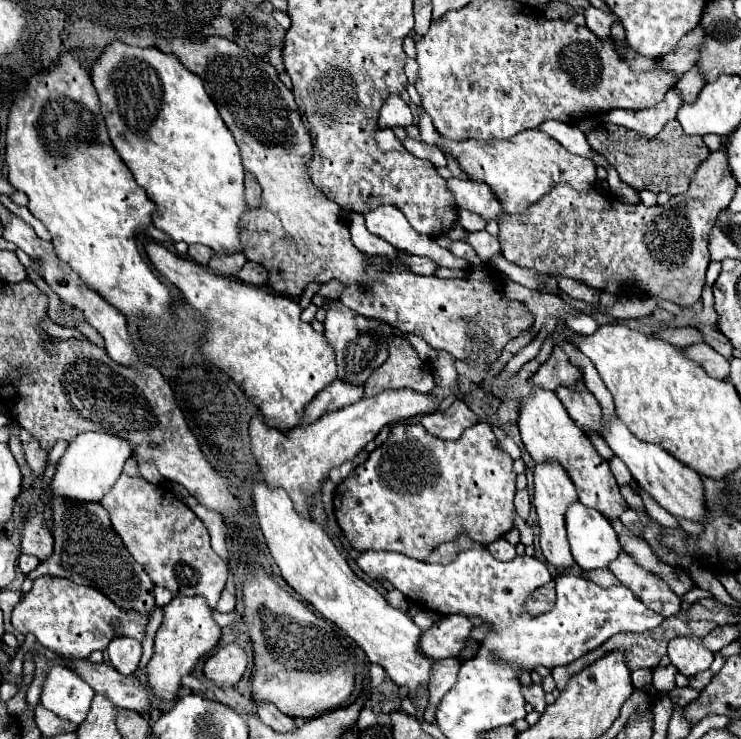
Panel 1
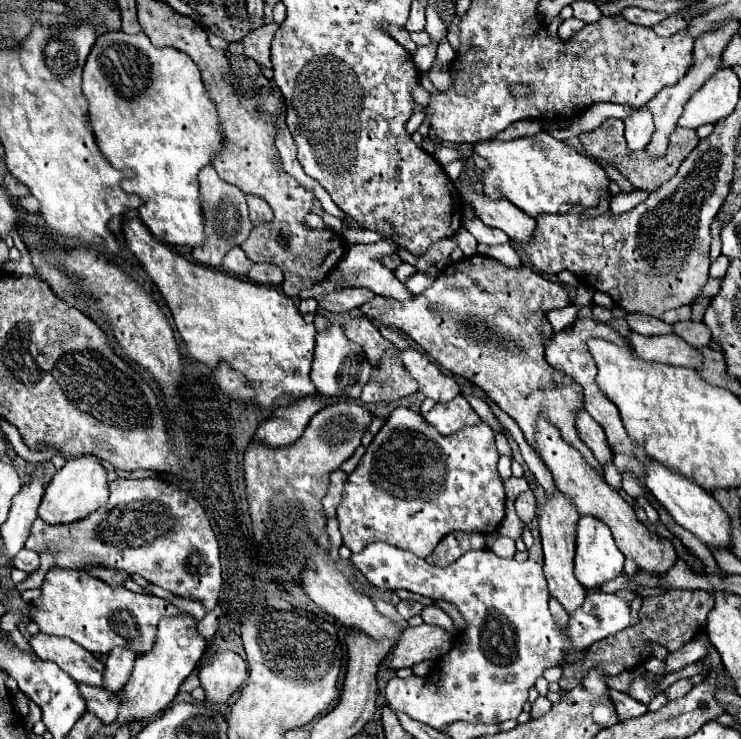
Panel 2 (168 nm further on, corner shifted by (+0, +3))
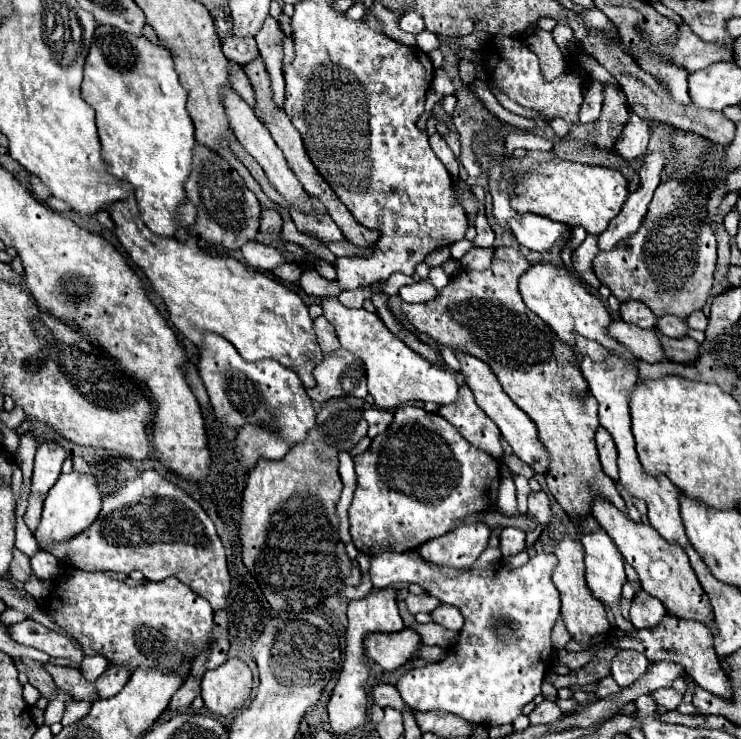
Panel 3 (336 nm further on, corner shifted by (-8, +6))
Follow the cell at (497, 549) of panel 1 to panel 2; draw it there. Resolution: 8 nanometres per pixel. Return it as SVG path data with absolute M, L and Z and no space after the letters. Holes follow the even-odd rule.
M498 535L490 547L498 557L514 557L516 553L516 545L514 545L514 539L510 537L504 537L504 535Z

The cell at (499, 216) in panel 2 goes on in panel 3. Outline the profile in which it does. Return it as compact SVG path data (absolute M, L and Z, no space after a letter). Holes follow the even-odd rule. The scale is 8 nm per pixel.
M522 214L522 218L510 220L510 230L516 236L516 240L534 250L534 252L548 252L552 246L560 244L570 232L568 226L552 220L544 220L544 216L528 216Z

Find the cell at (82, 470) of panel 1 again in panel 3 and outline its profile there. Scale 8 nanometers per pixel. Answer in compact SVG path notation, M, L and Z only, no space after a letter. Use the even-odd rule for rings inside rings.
M70 472L70 474L60 474L58 482L48 490L48 496L44 500L44 510L42 510L42 520L34 532L34 538L40 546L40 550L50 548L52 544L62 544L74 538L76 534L84 532L98 516L102 504L102 496L96 488L94 476Z

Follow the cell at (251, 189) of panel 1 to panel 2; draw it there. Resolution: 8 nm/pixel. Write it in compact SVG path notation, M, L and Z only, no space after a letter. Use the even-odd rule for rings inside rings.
M246 195L246 201L248 201L248 207L250 207L250 221L254 225L272 221L272 209L270 209L270 205L262 197Z

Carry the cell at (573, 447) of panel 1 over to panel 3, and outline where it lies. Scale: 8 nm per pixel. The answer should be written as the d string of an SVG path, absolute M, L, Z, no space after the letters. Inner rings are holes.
M596 500L592 504L592 516L598 520L598 524L608 532L608 536L618 546L624 560L638 572L642 590L650 596L658 598L668 614L682 618L682 620L696 620L702 622L708 630L716 628L714 614L710 600L706 592L702 592L702 586L692 572L692 566L688 564L688 556L684 556L684 550L676 544L668 544L652 526L636 524L628 516L624 516L618 508L608 504L606 500Z

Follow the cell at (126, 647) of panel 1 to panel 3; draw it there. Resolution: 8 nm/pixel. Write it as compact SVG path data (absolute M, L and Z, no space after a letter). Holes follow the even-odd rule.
M110 664L108 670L96 680L96 692L98 692L98 696L100 698L112 698L112 696L116 696L124 688L128 678L130 678L130 672L124 666Z

